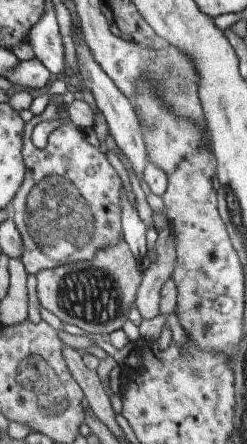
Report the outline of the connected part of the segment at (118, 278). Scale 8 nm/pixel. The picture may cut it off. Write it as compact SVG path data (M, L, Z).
M124 236L113 246L95 252L93 260L79 261L75 264L59 265L59 268L41 270L37 277L37 296L43 307L47 308L65 324L75 324L89 334L104 334L121 330L129 318L131 304L141 281L143 269L135 260Z

